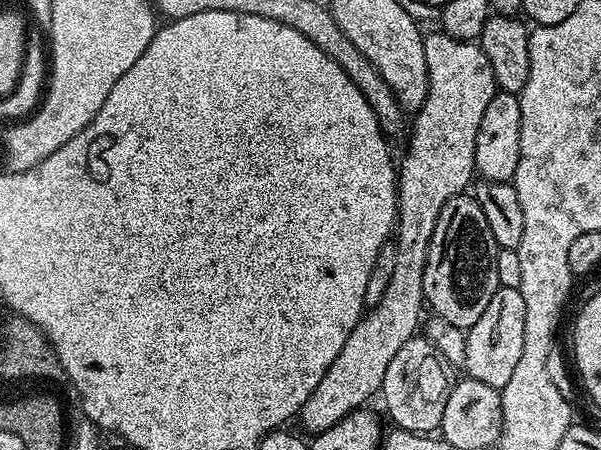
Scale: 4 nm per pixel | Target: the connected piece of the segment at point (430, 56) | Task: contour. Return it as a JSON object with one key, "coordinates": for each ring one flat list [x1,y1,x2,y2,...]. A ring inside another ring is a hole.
{"coordinates":[[442,30,424,36,424,53,428,67,426,102,411,121,410,135,406,140,408,153,405,154,404,161,399,161,398,164,398,221,394,229,394,274,390,278,390,286,386,286,386,294,382,294,377,304,361,316,358,326,350,330,350,338,346,338,342,354,338,354,338,358,330,362,326,374,322,374,322,382,314,386,310,398,306,398,306,402,300,408,298,421,300,420,301,426,305,428,303,431,308,434,324,432,330,426,334,426,354,409,365,407,369,403,368,399,383,389,386,370,390,367,394,354,398,354,398,350,402,350,402,346,406,346,406,342,417,335,422,324,420,311,425,311,426,308,422,278,438,214,442,214,442,206,446,206,450,197,461,195,467,189,464,187,468,183,473,183,472,176,474,177,476,172,474,146,478,138,478,126,482,126,482,114,486,114,486,106,490,106,490,98,494,98,498,90,494,70,490,70,490,62,480,49,479,43,447,36]]}

